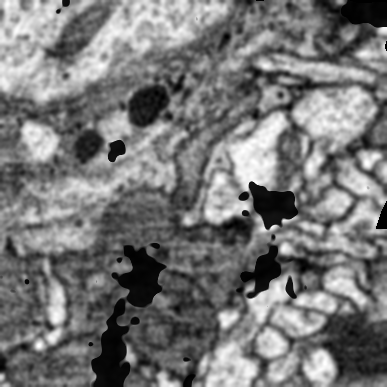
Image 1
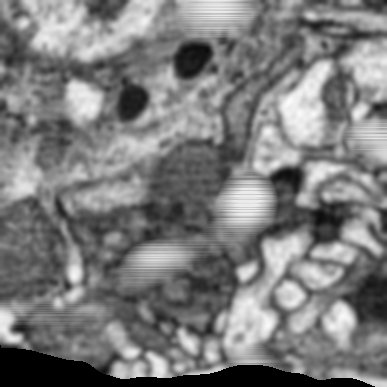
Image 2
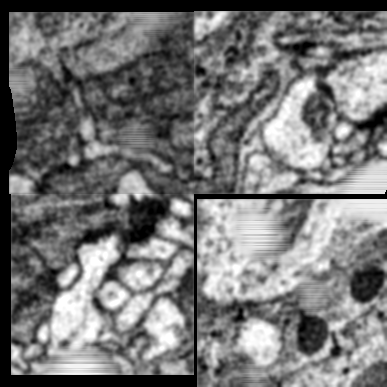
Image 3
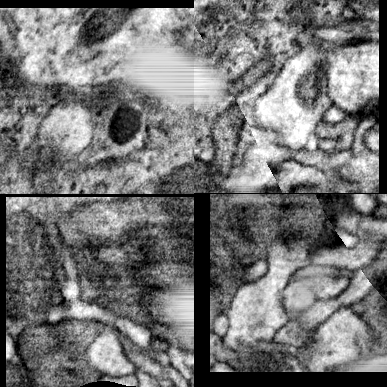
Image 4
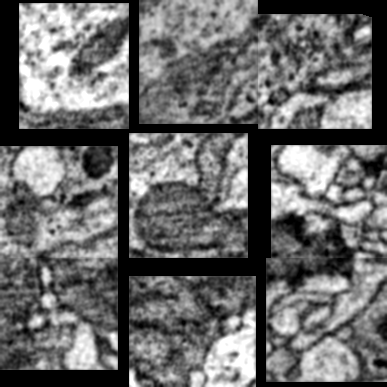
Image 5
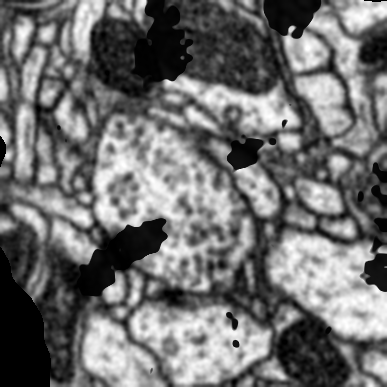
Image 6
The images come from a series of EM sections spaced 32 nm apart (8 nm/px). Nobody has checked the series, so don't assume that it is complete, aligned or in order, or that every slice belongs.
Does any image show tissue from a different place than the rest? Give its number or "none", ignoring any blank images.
6

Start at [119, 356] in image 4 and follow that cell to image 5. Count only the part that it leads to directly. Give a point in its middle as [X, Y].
[83, 361]

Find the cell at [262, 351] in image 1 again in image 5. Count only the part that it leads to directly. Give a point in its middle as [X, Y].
[286, 323]

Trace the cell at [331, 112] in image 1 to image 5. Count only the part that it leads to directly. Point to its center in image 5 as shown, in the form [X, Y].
[356, 120]

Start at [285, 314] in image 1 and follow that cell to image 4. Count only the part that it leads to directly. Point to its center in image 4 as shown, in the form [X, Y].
[325, 287]

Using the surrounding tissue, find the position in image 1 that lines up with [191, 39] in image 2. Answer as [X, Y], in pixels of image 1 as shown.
[147, 86]

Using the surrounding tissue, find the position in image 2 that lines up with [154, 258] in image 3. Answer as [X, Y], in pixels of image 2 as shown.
[337, 261]

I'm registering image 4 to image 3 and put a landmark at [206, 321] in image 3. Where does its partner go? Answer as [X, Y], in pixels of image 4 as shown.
[23, 96]

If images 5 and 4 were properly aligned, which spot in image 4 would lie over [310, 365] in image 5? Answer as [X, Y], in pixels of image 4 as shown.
[324, 338]

